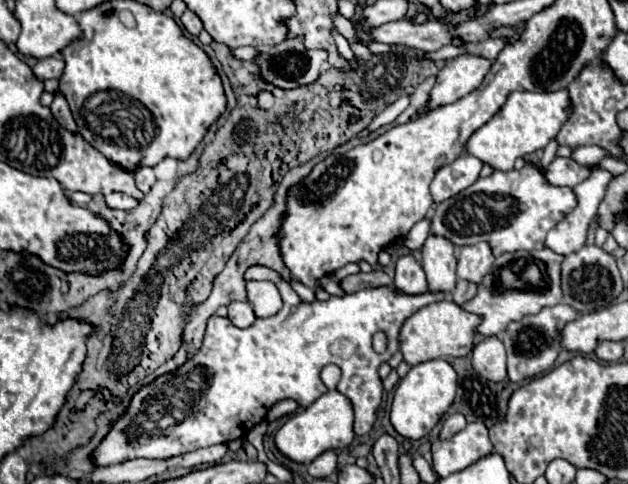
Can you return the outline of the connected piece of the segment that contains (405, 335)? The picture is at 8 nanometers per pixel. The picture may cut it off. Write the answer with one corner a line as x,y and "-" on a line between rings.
440,300
420,308
404,322
400,330
400,350
404,354
404,362
414,366
434,358
468,356
474,348
474,334
478,324
480,324
480,318
476,318
476,314
466,312
464,308
448,300

